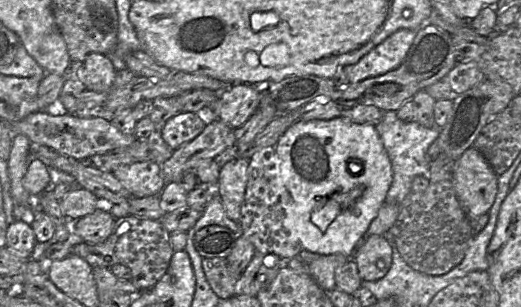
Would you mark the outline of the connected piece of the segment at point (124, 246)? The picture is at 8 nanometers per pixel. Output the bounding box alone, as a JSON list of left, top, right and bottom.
[71,215,173,291]

